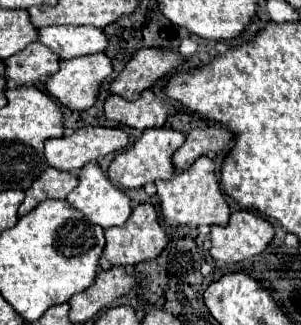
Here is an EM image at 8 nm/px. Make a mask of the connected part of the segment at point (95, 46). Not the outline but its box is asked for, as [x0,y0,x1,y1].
[40,25,108,59]

